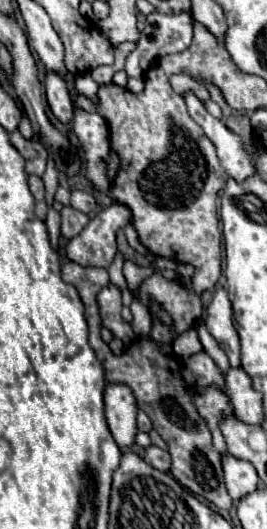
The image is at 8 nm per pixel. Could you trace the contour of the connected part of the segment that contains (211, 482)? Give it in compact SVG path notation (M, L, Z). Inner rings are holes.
M71 261L65 263L61 271L63 271L63 281L71 283L77 289L77 293L79 293L83 305L85 305L85 319L89 323L89 345L97 353L97 359L103 363L105 379L125 383L127 387L133 389L139 409L143 409L147 413L147 417L153 423L153 429L169 445L169 453L171 453L171 459L173 459L173 463L171 463L173 477L183 487L191 489L195 495L201 495L207 501L211 501L215 507L229 511L233 501L231 501L231 497L225 489L225 483L223 483L221 455L211 443L211 433L209 433L205 421L195 411L195 405L191 401L191 395L185 387L183 377L177 375L177 373L181 373L179 365L177 365L177 359L161 355L159 349L157 349L157 341L137 341L123 355L113 355L109 345L99 335L101 321L99 321L97 293L109 283L107 271L105 269L81 267L81 265L71 263Z

